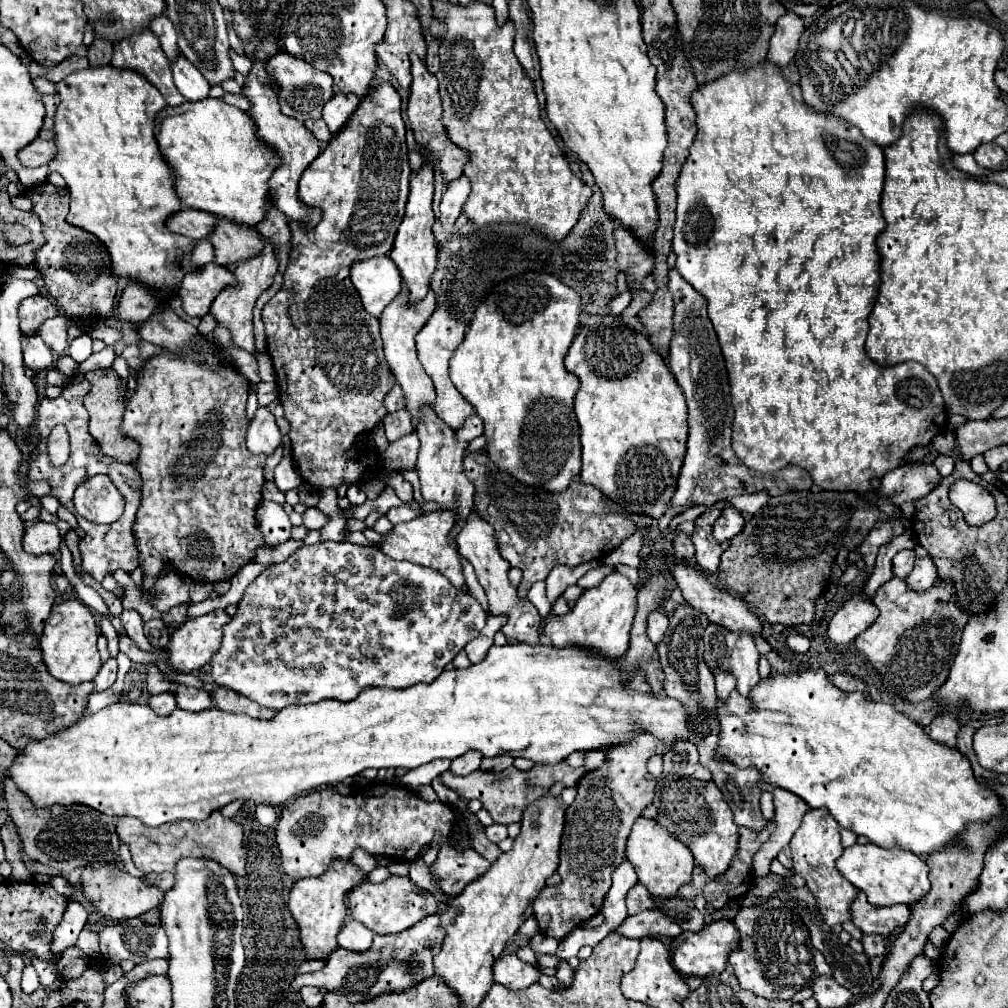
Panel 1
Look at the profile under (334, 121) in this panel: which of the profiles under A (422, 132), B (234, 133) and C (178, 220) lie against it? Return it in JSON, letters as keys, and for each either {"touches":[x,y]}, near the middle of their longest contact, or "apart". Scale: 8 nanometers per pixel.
{"A":"apart","B":"apart","C":"apart"}

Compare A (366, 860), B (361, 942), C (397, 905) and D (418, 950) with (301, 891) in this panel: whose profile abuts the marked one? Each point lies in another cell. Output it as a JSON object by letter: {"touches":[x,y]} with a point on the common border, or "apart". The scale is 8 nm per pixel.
{"A":{"touches":[357,867]},"B":{"touches":[338,932]},"C":{"touches":[347,896]},"D":{"touches":[332,952]}}

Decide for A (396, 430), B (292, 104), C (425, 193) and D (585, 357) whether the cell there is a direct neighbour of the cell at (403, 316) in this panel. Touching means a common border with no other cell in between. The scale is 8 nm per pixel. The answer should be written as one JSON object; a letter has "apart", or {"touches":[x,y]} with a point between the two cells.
{"A":{"touches":[410,418]},"B":"apart","C":{"touches":[407,295]},"D":"apart"}

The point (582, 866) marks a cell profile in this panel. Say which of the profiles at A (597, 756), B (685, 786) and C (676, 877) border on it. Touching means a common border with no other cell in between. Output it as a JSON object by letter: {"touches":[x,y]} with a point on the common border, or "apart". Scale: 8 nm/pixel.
{"A":{"touches":[601,763]},"B":{"touches":[654,790]},"C":{"touches":[628,836]}}

